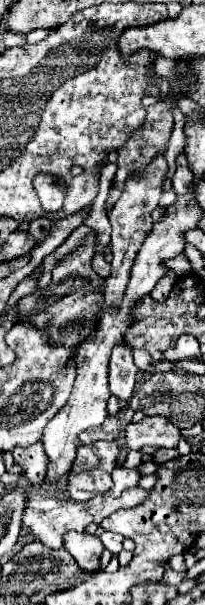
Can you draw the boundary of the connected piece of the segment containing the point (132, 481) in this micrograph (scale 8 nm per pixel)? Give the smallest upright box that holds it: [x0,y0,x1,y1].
[107,468,141,496]

